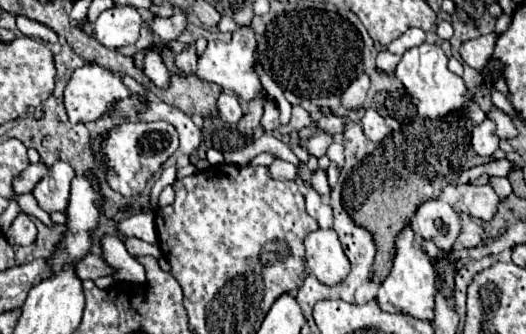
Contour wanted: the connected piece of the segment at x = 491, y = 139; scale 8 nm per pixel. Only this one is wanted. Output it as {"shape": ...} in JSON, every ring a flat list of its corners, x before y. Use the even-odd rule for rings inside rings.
{"shape":[[486,119,482,121,482,125,476,125,472,131,472,147,478,155,488,157,498,149,498,135,496,135,496,125]]}

